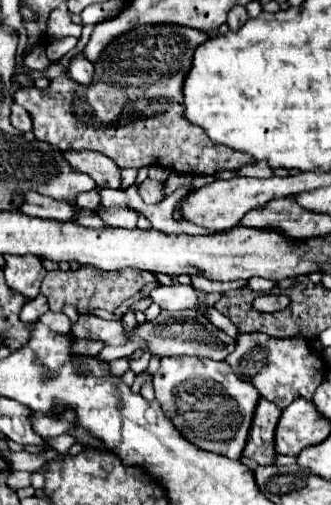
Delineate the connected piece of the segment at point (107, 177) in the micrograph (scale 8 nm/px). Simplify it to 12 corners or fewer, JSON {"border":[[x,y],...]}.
{"border":[[62,152],[100,188],[120,186],[118,166],[100,152]]}

